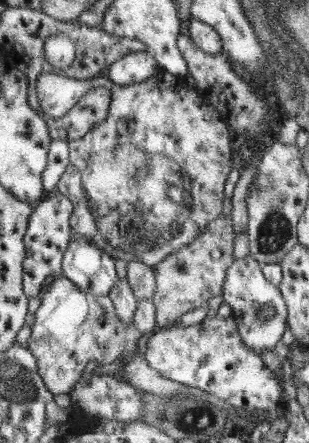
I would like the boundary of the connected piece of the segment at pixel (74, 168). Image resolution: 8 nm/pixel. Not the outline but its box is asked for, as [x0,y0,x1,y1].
[36,68,234,270]

